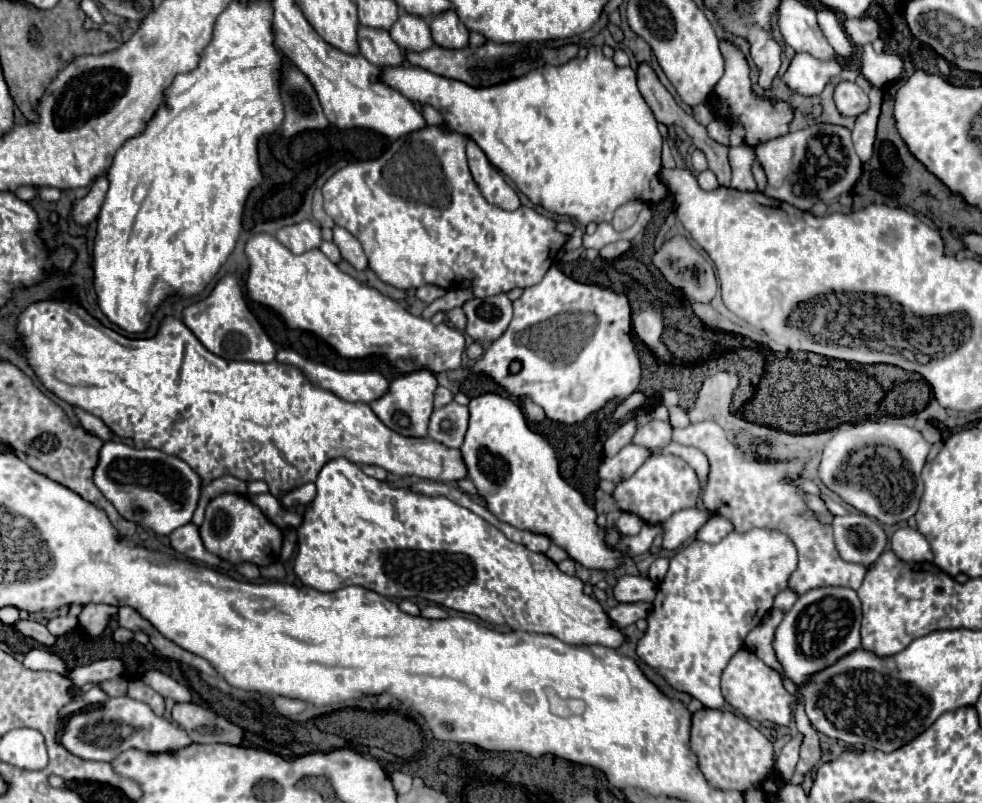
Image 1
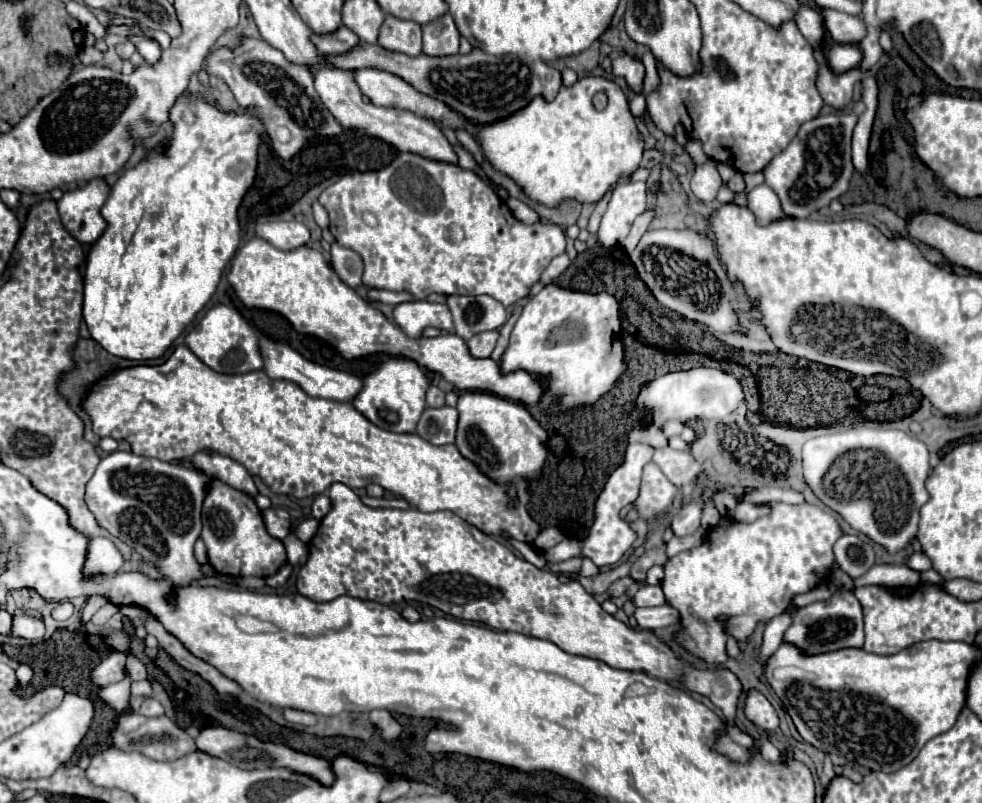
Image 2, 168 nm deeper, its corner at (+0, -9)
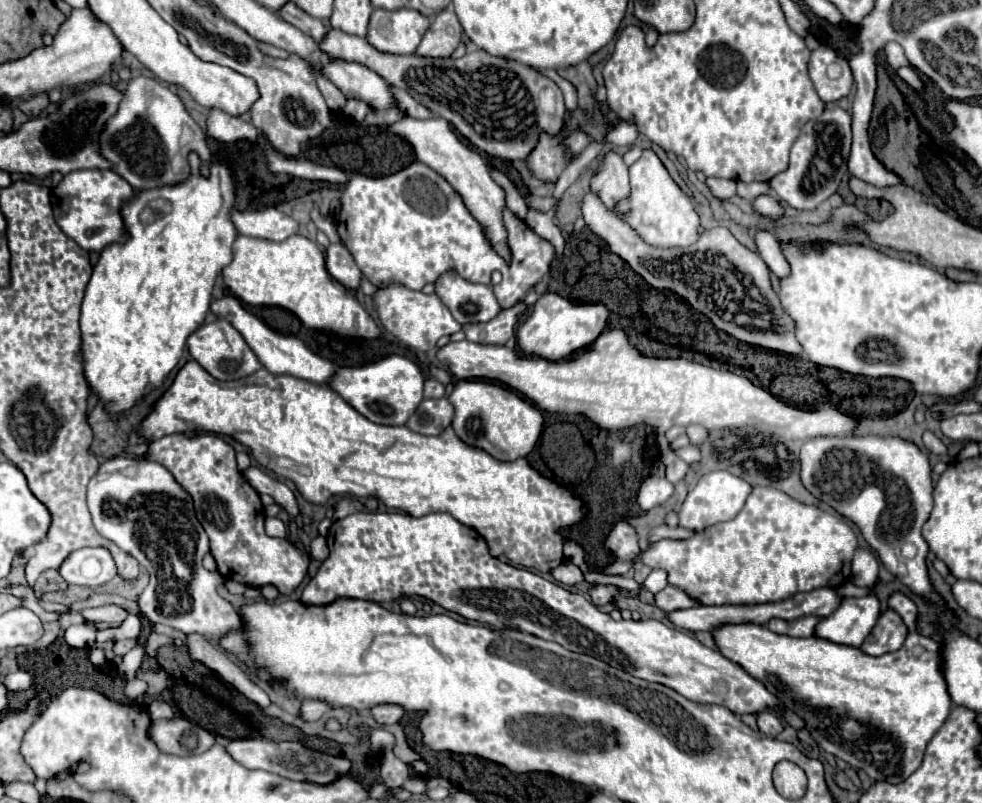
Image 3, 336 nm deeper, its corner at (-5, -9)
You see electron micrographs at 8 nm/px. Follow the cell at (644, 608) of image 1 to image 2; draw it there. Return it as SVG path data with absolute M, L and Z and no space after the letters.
M660 605L660 607L650 607L650 609L636 609L633 613L634 619L642 629L658 629L658 627L668 627L678 621L678 611L670 605Z

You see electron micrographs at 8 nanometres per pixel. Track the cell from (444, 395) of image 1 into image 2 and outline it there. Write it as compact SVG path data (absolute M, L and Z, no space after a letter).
M430 387L428 389L428 395L426 395L426 403L428 403L428 407L444 407L446 403L444 403L444 393L438 389L438 387Z

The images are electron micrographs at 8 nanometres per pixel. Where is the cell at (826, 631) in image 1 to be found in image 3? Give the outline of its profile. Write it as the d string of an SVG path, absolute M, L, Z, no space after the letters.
M867 595L861 599L843 599L841 607L831 613L831 617L823 617L819 621L815 635L833 643L859 647L877 623L879 613L881 603L875 595Z

